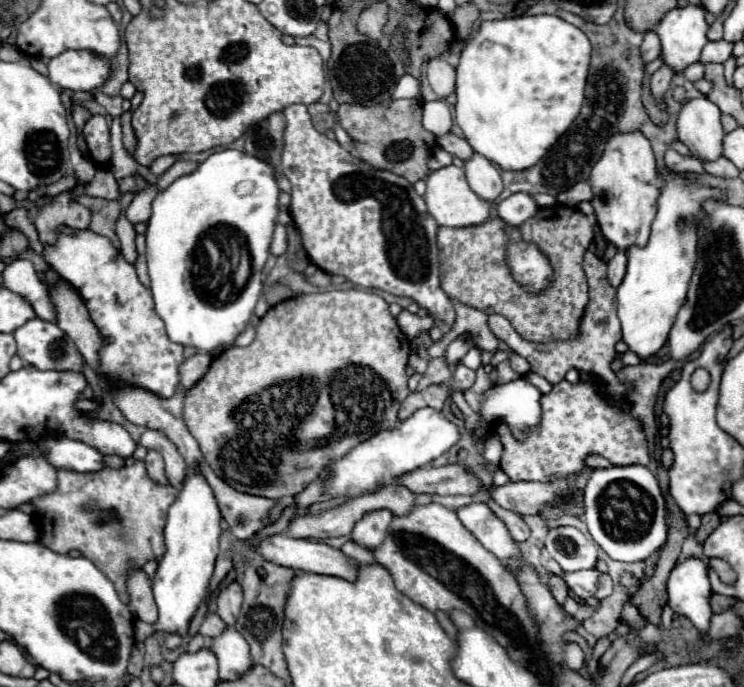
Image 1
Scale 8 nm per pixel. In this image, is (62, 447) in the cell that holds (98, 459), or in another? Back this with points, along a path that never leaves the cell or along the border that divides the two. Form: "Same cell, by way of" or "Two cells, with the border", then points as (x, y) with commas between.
Same cell, by way of (97, 458)

